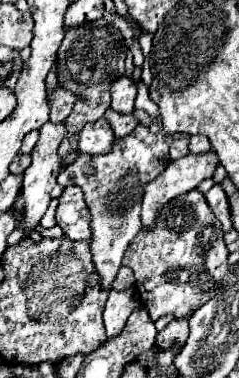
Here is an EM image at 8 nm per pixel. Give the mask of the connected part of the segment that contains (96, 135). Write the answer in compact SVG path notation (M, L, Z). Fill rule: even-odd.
M100 118L98 122L86 124L80 132L80 150L84 154L106 154L112 150L114 132L110 130L110 124Z

